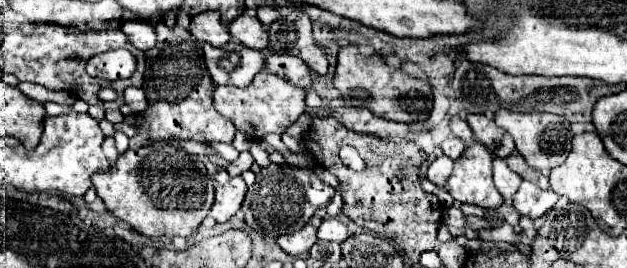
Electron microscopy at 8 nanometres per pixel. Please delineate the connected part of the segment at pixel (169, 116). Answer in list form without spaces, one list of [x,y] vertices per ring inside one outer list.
[[[164,21],[156,23],[158,47],[146,53],[146,73],[144,73],[144,93],[148,99],[148,109],[134,115],[134,127],[148,131],[148,145],[156,141],[178,145],[180,141],[198,141],[204,145],[212,143],[232,143],[234,127],[230,119],[224,119],[214,105],[214,81],[208,75],[202,45],[182,27],[168,29]]]

